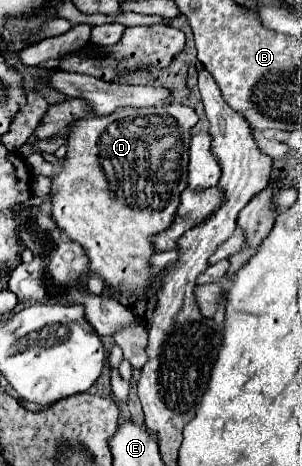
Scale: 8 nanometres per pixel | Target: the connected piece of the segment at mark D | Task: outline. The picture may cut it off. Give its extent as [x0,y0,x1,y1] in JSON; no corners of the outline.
[25,104,195,296]

